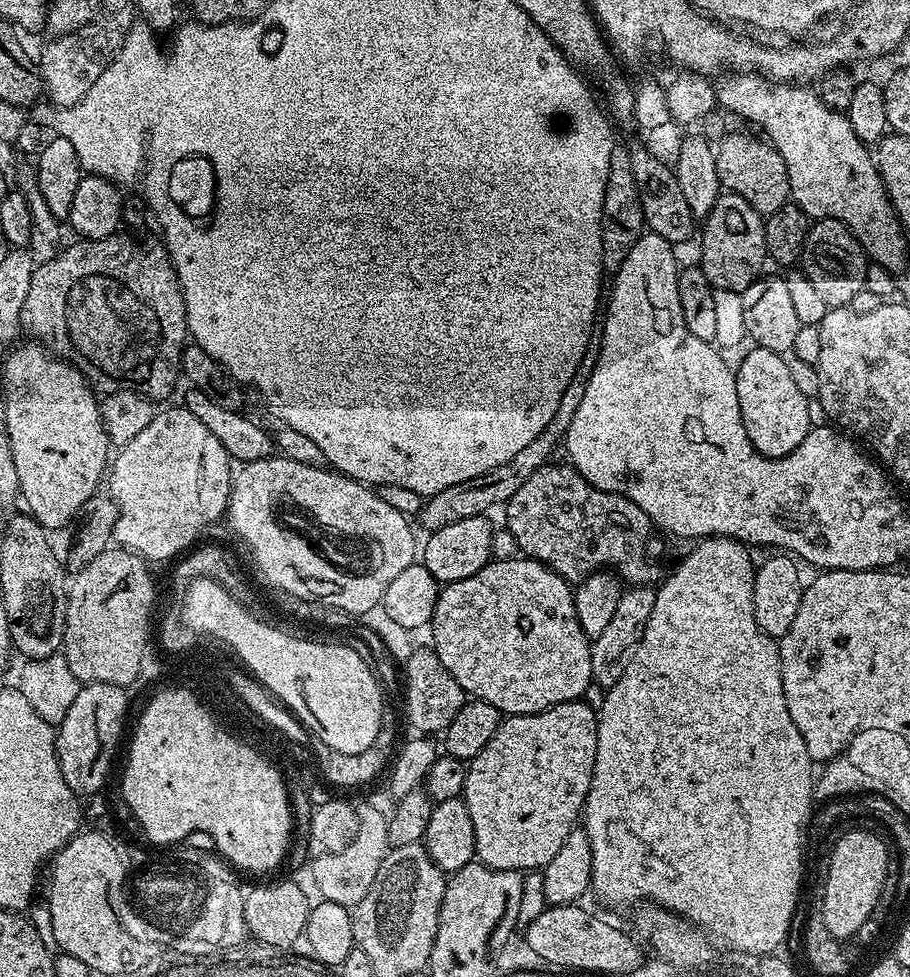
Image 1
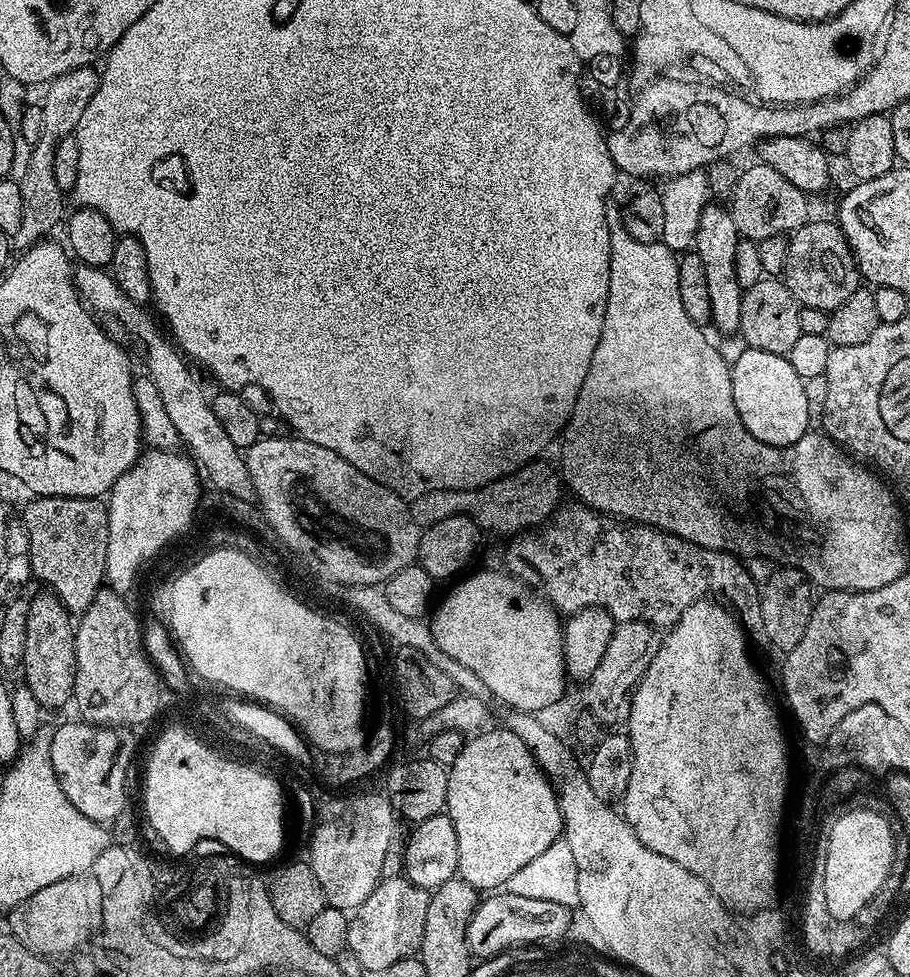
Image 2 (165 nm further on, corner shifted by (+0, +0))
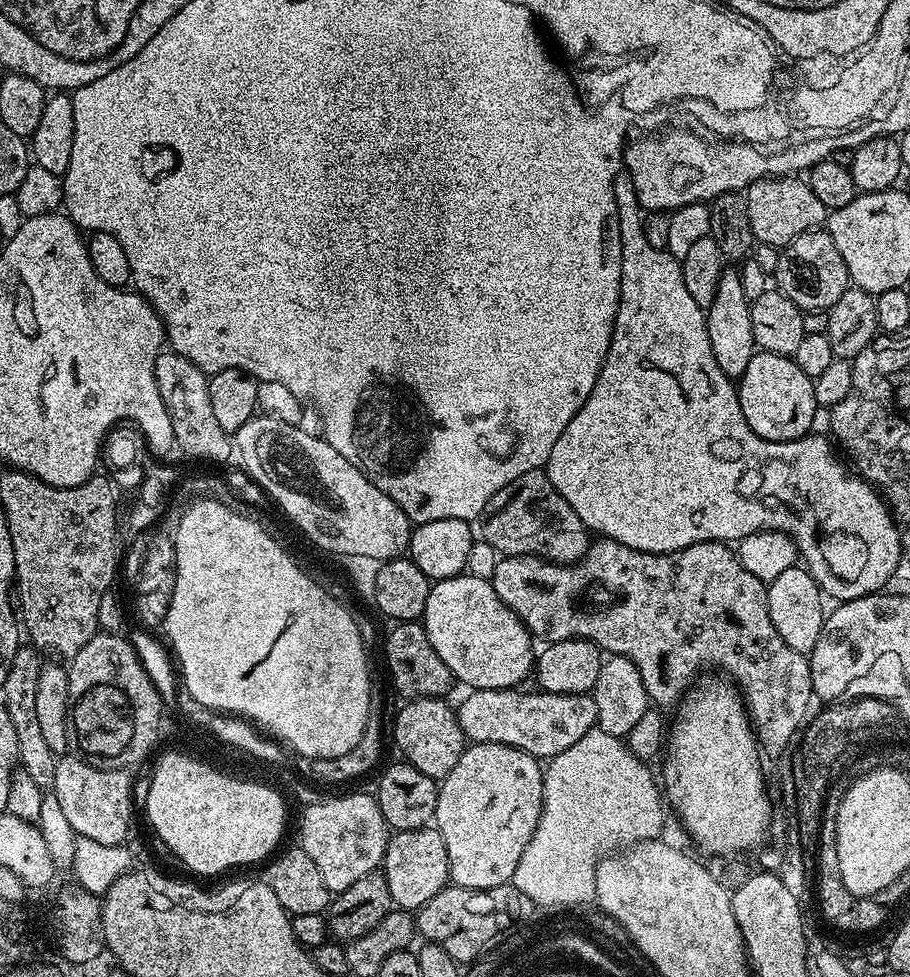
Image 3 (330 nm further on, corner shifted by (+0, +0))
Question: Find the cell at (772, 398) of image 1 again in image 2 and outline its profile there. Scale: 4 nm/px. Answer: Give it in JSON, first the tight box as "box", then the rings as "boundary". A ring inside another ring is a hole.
{"box":[731,347,810,448],"boundary":[[[745,347],[744,353],[735,361],[731,361],[732,389],[734,390],[734,406],[738,406],[738,414],[758,438],[758,442],[785,448],[798,438],[809,432],[808,417],[810,411],[806,402],[804,379],[790,366],[787,355],[770,354],[766,350]]]}

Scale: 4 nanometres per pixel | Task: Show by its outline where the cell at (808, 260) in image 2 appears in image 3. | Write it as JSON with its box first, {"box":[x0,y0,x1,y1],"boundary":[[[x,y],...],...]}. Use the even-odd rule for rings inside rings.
{"box":[774,230,850,312],"boundary":[[[826,230],[798,234],[798,238],[780,249],[774,284],[804,312],[822,312],[832,308],[850,287],[846,262],[842,262],[842,254],[838,254],[838,246],[834,246],[834,238],[830,238]]]}

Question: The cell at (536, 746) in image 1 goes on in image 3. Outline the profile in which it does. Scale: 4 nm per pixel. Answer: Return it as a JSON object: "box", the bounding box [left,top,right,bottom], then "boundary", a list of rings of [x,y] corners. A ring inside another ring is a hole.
{"box":[434,743,544,890],"boundary":[[[469,743],[454,770],[439,781],[436,794],[434,827],[442,834],[442,842],[446,842],[451,883],[473,890],[509,883],[518,870],[518,858],[526,854],[526,846],[530,846],[530,838],[534,838],[543,801],[544,774],[537,757],[505,744]]]}

